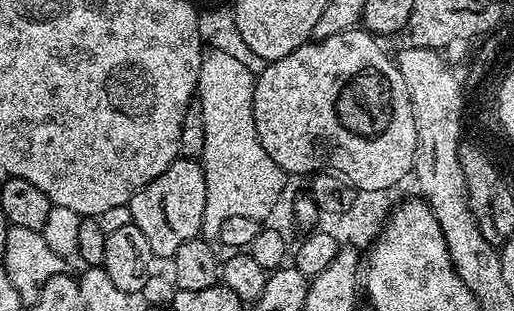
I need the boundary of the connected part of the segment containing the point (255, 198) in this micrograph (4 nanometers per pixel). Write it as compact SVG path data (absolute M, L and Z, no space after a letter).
M207 47L201 57L197 102L205 117L205 145L201 162L205 169L205 217L202 234L208 240L219 238L219 230L229 217L266 220L282 191L285 172L261 149L253 121L255 75L230 53Z

